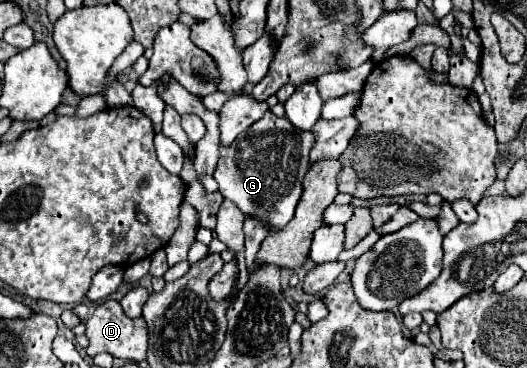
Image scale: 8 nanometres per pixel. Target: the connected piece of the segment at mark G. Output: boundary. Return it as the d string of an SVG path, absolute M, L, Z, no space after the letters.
M270 110L264 112L264 116L254 122L238 140L234 140L232 146L224 148L220 146L220 160L214 170L214 178L220 184L220 194L228 200L232 200L246 216L256 216L256 218L266 218L270 220L272 228L280 228L280 224L286 224L294 216L294 208L300 200L302 194L302 178L310 170L308 154L314 144L314 134L312 132L302 132L296 130L286 118L274 116Z

